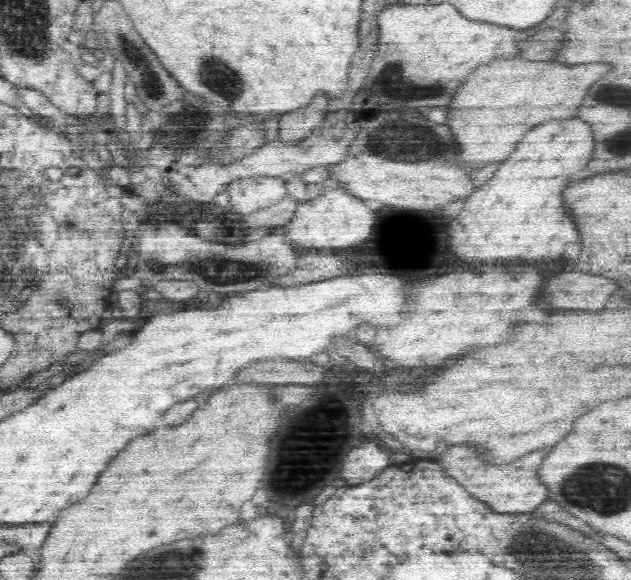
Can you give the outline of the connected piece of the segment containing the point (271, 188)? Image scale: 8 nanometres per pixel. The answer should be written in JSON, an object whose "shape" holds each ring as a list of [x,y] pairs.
{"shape":[[[251,174],[234,180],[226,188],[226,193],[231,196],[229,204],[233,211],[242,215],[274,205],[279,199],[288,197],[286,178],[283,175]]]}

